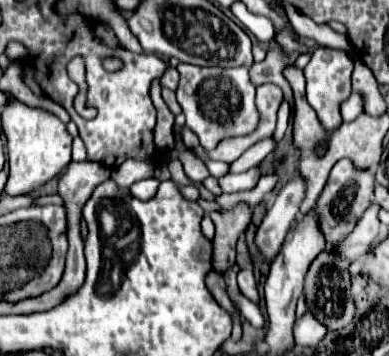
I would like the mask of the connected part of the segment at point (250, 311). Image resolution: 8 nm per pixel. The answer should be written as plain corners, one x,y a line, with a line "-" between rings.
236,264
224,273
226,289
228,289
228,297
230,297
230,301
238,307
238,311
242,313
244,319
248,319
250,323
254,321
254,323
252,323
254,327
262,327
262,325
264,325
264,317
262,317
258,305
252,303
252,301
250,301
240,289
238,289
238,283
236,283
236,275
238,275
238,271
240,271
240,267

